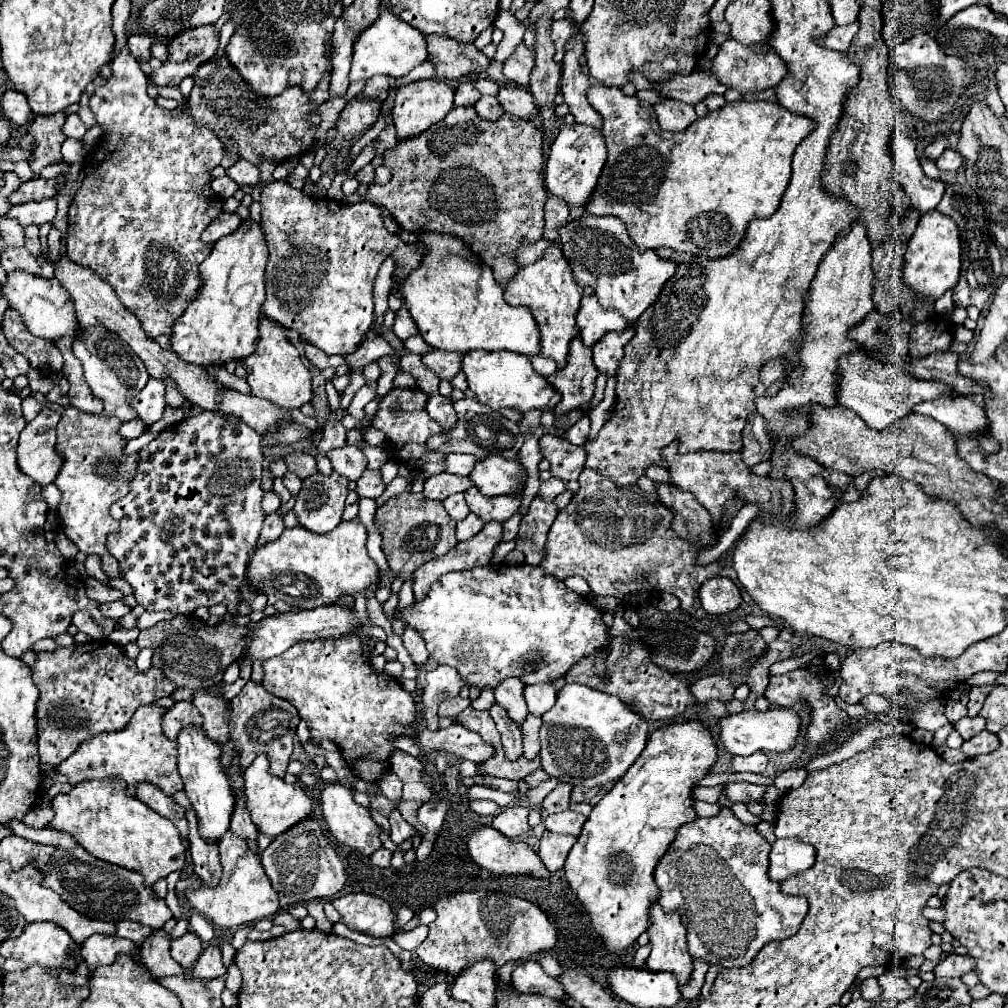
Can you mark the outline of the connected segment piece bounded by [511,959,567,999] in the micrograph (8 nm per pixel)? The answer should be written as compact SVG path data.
M533 959L523 961L517 965L517 969L511 973L513 979L513 987L521 993L543 993L555 999L565 999L565 991L563 987L557 983L557 979L549 977L541 965Z

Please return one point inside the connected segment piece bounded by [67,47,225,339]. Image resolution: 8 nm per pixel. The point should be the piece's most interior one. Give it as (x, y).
(136, 221)

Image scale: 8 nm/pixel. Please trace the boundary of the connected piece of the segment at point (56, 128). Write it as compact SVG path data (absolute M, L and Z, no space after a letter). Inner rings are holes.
M53 113L53 115L35 115L35 119L29 125L27 135L35 139L35 147L29 151L31 159L29 165L35 175L51 163L65 163L61 155L61 143L65 141L61 133L61 125L65 121L65 113Z

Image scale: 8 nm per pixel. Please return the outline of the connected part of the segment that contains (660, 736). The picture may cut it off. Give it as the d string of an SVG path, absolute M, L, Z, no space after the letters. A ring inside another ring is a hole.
M699 721L661 727L649 735L639 761L631 765L587 817L563 869L607 953L625 953L647 929L647 909L659 897L653 869L673 841L675 831L695 819L691 789L715 759L717 747Z

